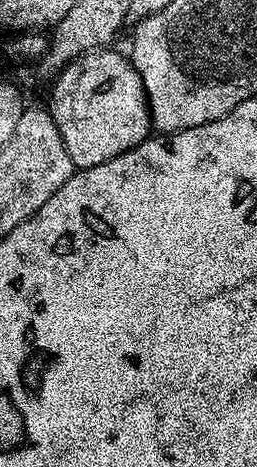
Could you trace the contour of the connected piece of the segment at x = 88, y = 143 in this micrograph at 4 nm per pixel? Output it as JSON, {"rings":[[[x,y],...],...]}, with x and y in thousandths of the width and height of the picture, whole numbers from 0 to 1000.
{"rings":[[[385,105],[304,120],[253,148],[230,152],[191,180],[198,186],[187,236],[233,276],[233,293],[249,302],[249,319],[265,319],[265,336],[280,336],[288,355],[304,362],[436,345],[436,336],[510,323],[591,289],[584,225],[545,156],[494,120],[486,126],[467,111],[444,107]]]}

